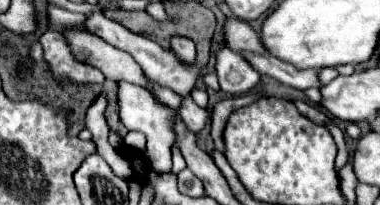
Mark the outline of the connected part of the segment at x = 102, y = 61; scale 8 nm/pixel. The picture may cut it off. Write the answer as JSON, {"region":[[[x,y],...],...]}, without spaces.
{"region":[[[77,26],[63,28],[63,38],[67,38],[67,44],[79,62],[99,68],[107,80],[125,80],[131,84],[139,84],[153,94],[147,76],[143,74],[141,66],[131,58],[131,54],[109,46],[99,36],[89,34],[87,30]]]}

